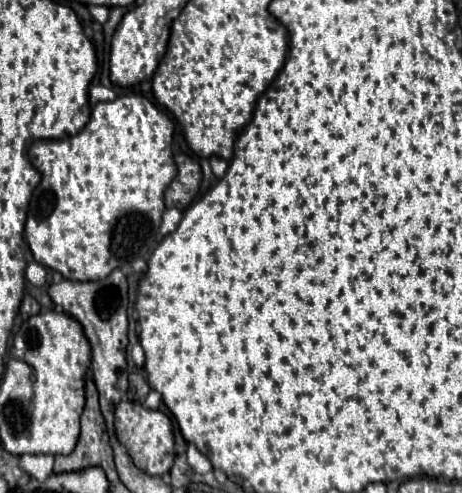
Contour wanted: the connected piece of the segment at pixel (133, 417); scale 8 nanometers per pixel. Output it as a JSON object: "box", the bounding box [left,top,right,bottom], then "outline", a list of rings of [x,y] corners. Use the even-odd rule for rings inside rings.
{"box":[115,399,175,475],"outline":[[[125,399],[115,409],[115,433],[117,433],[119,441],[127,447],[135,465],[139,469],[143,469],[145,473],[163,475],[171,469],[173,459],[175,459],[175,455],[173,455],[175,443],[173,443],[173,425],[165,413],[145,409],[143,405]]]}

